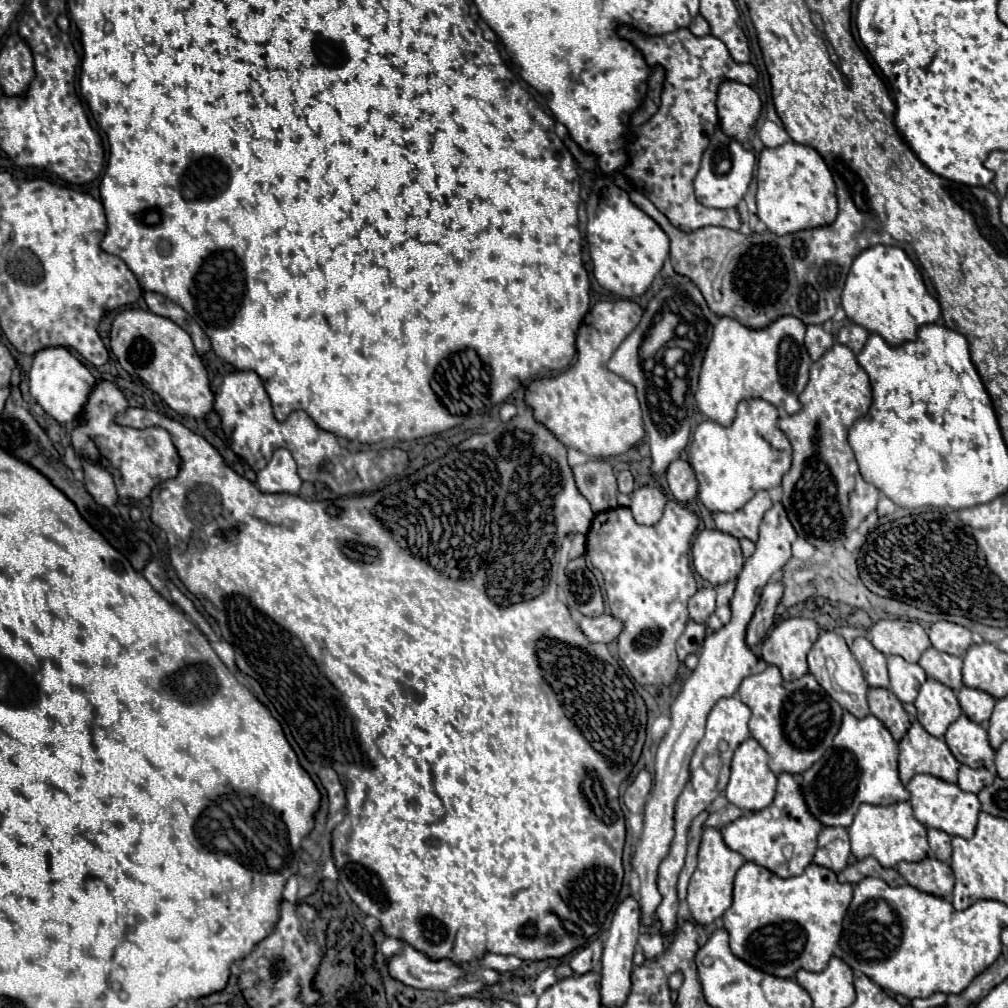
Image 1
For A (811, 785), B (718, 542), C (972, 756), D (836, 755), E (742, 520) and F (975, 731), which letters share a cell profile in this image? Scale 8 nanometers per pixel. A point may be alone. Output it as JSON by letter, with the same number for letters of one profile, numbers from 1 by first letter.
{"A":1,"B":2,"C":3,"D":1,"E":4,"F":3}

